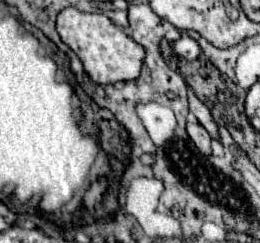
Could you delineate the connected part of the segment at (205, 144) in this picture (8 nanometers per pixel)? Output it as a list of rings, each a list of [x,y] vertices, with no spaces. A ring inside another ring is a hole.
[[[189,120],[187,122],[187,132],[189,132],[189,136],[191,136],[191,140],[195,142],[195,146],[197,146],[197,150],[201,152],[201,154],[211,154],[211,136],[207,134],[207,130],[197,122],[197,120]]]

